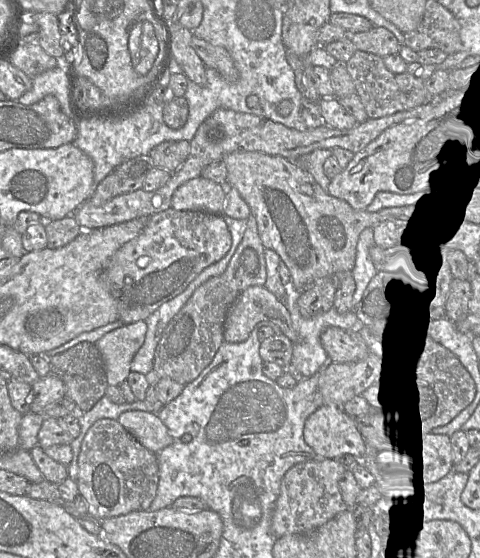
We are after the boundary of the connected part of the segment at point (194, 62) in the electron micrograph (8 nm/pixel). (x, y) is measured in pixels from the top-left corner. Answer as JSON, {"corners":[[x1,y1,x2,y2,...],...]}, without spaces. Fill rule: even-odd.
{"corners":[[181,28,173,30,171,49,173,60,181,71,199,85,206,84,206,66,191,46,193,30]]}

